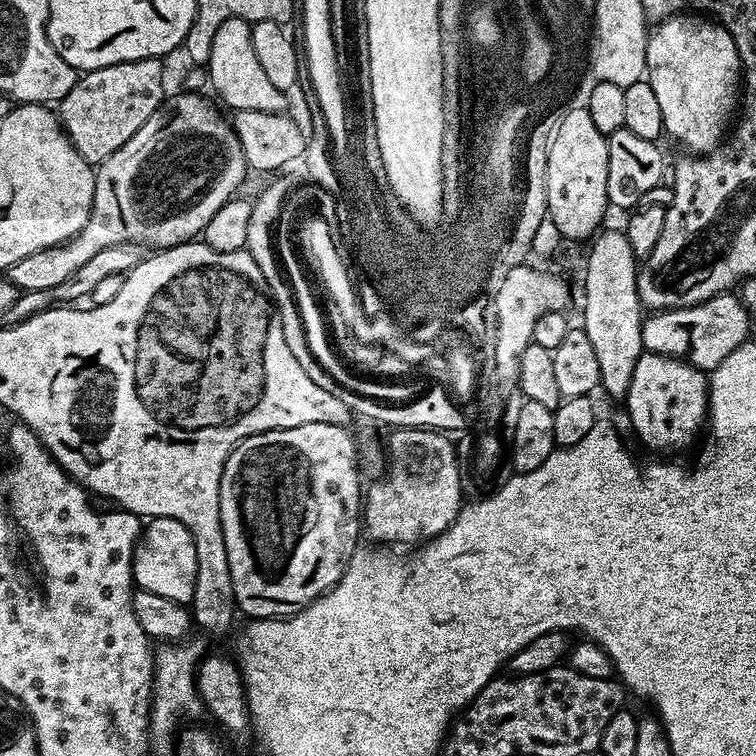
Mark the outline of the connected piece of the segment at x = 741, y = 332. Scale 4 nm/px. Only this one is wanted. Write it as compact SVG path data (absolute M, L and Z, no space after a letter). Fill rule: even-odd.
M721 294L685 308L653 311L644 320L642 342L647 351L674 356L688 361L695 368L711 370L718 367L722 358L726 358L726 354L746 343L749 339L748 323L750 317L739 295Z

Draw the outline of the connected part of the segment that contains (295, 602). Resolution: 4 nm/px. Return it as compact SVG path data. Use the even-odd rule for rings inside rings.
M310 422L302 426L294 426L293 428L275 428L274 430L266 430L259 432L253 436L246 437L242 443L237 444L236 449L228 456L228 461L224 463L224 473L220 479L220 521L222 522L222 534L226 538L226 558L230 562L230 578L234 582L234 594L236 595L236 606L241 613L245 612L245 617L255 618L257 620L270 620L273 618L287 618L293 616L295 612L301 612L305 606L315 602L318 597L336 585L342 578L342 574L348 569L348 563L352 561L352 555L358 551L358 545L361 543L362 537L362 484L360 488L361 469L358 467L358 444L352 441L352 436L348 433L349 429L342 424L327 424L326 422Z

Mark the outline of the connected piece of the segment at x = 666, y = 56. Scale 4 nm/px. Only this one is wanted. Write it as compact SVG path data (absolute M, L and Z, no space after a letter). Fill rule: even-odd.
M677 14L659 21L649 31L647 43L646 79L658 98L658 106L662 106L665 133L669 137L672 135L678 143L685 144L689 153L711 152L725 139L730 121L738 108L738 97L742 92L740 55L734 46L734 38L719 22L713 22L703 15Z

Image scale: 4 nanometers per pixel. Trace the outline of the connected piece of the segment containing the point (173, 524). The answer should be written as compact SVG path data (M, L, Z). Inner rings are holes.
M174 518L149 519L136 545L136 554L132 557L135 587L150 590L150 594L162 594L162 598L188 606L192 603L197 574L198 554L192 532Z

